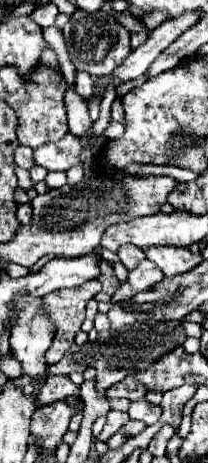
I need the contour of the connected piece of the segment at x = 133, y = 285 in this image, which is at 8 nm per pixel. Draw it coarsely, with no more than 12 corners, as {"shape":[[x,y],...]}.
{"shape":[[148,259],[128,271],[112,301],[124,301],[156,285],[164,273]]}

